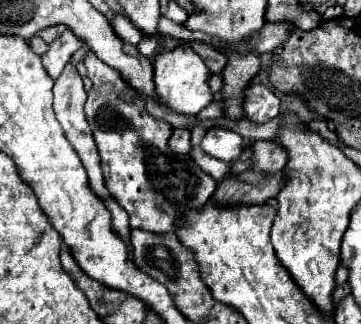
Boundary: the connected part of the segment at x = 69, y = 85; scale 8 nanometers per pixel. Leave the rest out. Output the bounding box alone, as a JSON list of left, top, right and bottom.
[53,65,129,243]

